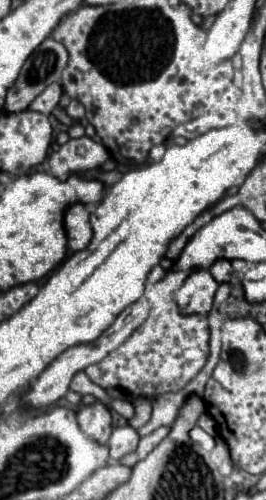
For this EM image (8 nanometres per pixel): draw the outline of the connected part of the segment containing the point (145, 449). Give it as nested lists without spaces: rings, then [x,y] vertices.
[[[158,427],[156,431],[152,431],[150,435],[146,435],[146,437],[142,437],[140,439],[140,443],[138,443],[138,447],[136,447],[136,453],[138,453],[138,457],[140,459],[144,459],[166,435],[170,433],[170,427]]]

